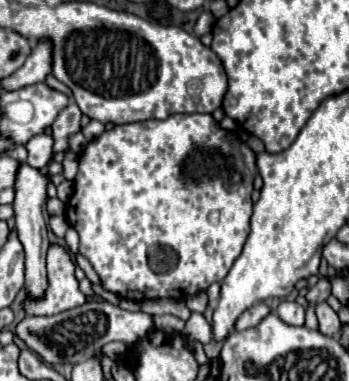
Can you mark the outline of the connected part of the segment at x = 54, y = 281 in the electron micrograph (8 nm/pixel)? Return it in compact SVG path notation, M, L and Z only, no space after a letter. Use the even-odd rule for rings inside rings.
M50 244L46 270L48 270L48 288L44 290L44 294L36 300L28 296L22 302L22 308L28 316L34 316L34 314L52 316L86 302L86 296L80 292L78 280L74 276L76 264L72 262L64 246Z

